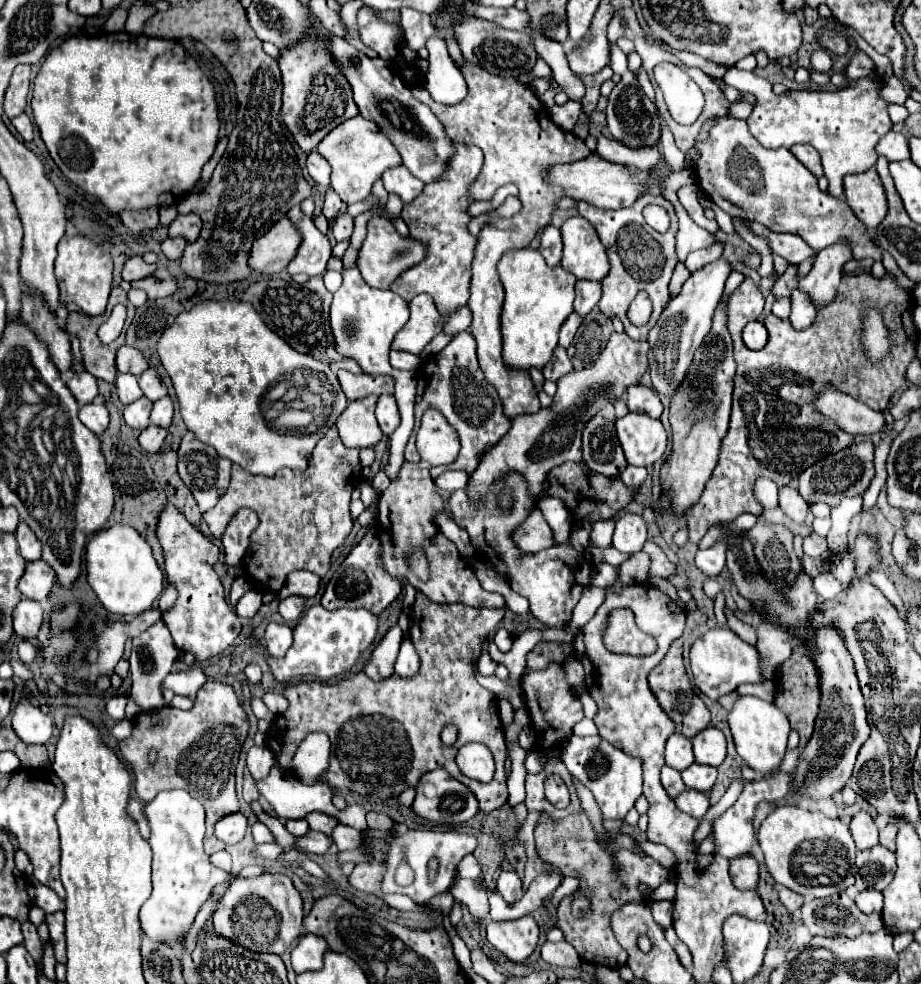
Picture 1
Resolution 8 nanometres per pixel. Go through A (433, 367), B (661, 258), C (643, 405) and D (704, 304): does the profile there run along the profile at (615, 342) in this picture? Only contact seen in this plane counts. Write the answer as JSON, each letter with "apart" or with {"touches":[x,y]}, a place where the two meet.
{"A":{"touches":[504,434]},"B":{"touches":[634,338]},"C":{"touches":[630,386]},"D":{"touches":[647,354]}}

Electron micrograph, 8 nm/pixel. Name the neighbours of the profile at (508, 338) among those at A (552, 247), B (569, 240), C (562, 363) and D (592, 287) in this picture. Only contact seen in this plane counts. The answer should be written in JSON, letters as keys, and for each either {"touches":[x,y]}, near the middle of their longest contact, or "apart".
{"A":{"touches":[545,260]},"B":{"touches":[568,271]},"C":{"touches":[550,358]},"D":{"touches":[574,295]}}

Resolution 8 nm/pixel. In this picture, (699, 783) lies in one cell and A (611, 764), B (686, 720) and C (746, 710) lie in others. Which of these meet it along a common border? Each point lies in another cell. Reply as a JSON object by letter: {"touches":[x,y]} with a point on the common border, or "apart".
{"A":"apart","B":"apart","C":"apart"}

